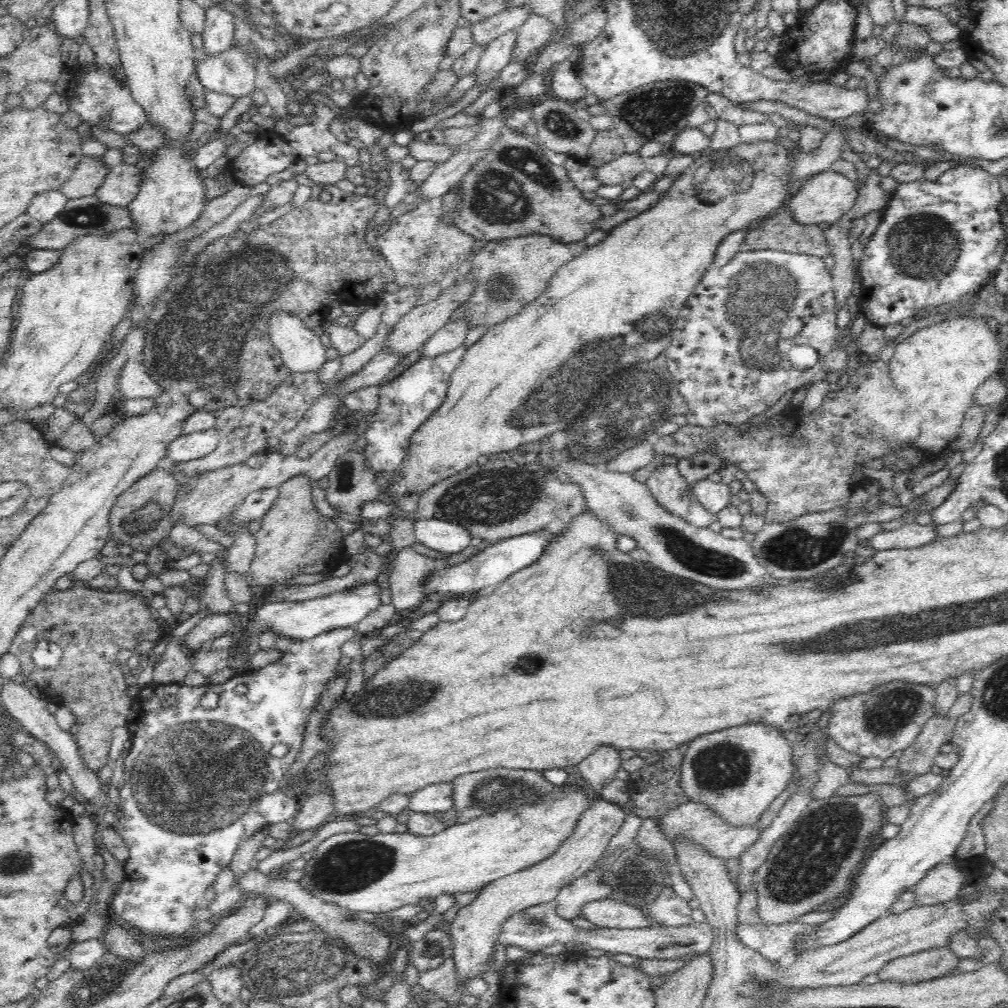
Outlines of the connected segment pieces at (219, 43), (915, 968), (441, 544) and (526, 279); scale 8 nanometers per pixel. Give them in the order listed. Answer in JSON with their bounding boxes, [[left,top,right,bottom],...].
[[201,3,237,56],[877,946,961,982],[415,518,471,554],[462,234,587,329]]

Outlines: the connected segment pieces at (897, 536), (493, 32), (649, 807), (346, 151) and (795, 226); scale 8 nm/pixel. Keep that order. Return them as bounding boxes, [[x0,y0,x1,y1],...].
[[867,524,940,551],[472,5,530,45],[628,742,690,824],[284,103,362,167],[744,206,832,257]]

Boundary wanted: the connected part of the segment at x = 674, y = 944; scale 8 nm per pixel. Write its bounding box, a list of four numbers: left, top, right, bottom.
[498,903,714,960]

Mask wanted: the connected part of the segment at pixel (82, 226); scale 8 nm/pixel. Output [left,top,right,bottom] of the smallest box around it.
[27,194,134,250]

